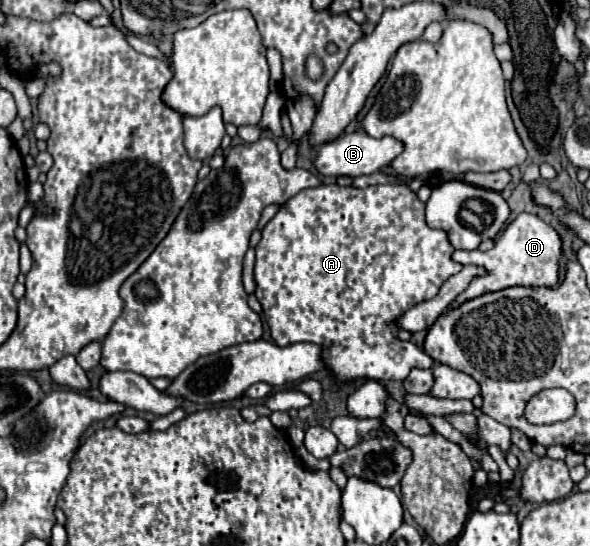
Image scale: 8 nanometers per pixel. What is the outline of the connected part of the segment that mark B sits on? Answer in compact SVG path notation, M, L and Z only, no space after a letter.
M354 131L354 133L342 133L336 139L330 139L326 143L322 143L318 147L316 159L314 159L314 167L320 175L326 177L358 177L358 175L372 175L376 171L380 171L382 167L386 167L394 157L398 157L402 151L400 141L392 139L392 137L382 137L382 139L374 139L368 137L366 133Z

